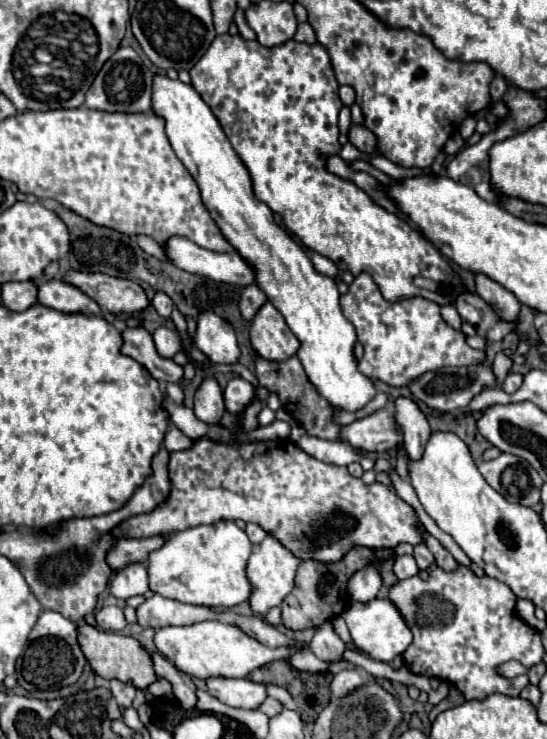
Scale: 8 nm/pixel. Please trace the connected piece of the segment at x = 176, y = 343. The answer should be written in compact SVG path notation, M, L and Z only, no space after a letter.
M159 327L153 333L153 341L157 347L157 353L165 359L171 359L175 353L183 351L183 337L177 329L167 329L167 327Z

